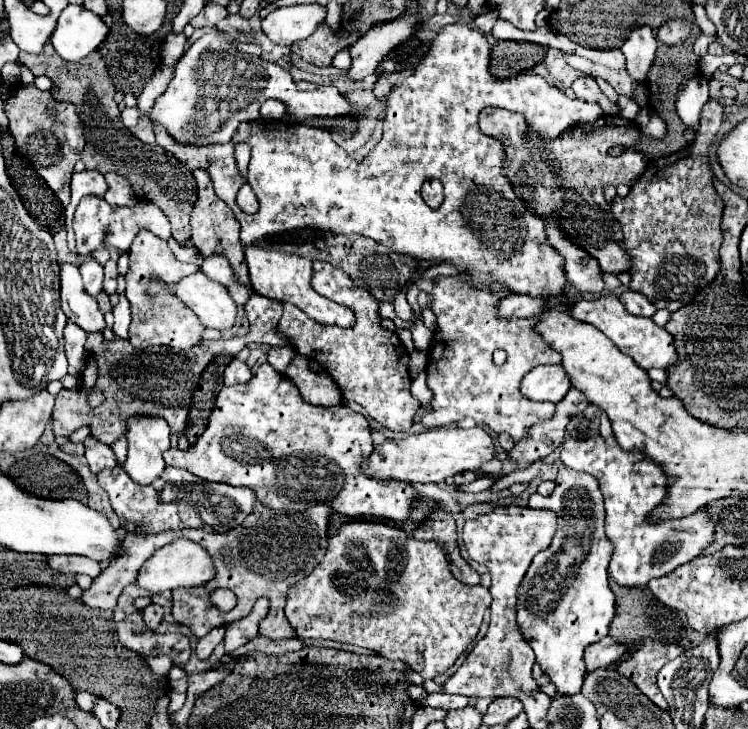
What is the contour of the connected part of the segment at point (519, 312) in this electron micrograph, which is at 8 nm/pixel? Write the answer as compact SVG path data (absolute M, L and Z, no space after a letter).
M505 296L499 306L497 306L497 314L503 318L521 318L527 316L531 318L533 314L539 312L539 308L543 308L543 300L541 298L525 298L525 296Z

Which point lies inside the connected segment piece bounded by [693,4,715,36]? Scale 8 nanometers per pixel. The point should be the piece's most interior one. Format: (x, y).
(703, 22)

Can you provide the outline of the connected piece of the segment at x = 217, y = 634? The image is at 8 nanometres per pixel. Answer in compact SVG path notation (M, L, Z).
M225 626L215 628L215 630L211 630L205 638L201 638L201 640L199 640L199 644L197 644L197 648L195 648L197 658L201 658L201 660L209 658L209 656L211 656L211 652L215 650L215 646L223 640L223 634L225 634Z

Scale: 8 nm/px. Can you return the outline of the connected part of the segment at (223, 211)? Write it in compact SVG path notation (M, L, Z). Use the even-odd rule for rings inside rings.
M193 170L193 176L197 180L197 188L199 188L199 198L195 202L195 210L191 214L191 240L193 240L193 246L203 254L203 256L211 256L215 250L221 250L233 270L237 272L239 280L243 284L249 284L249 274L247 274L247 264L245 264L245 258L243 258L243 246L239 242L239 222L235 220L231 208L217 198L213 186L211 186L211 176L205 172L205 170Z

